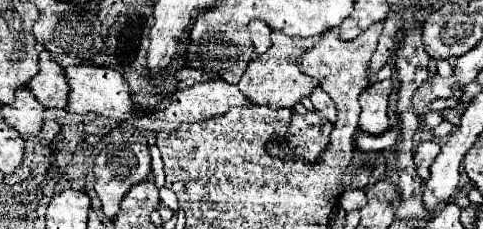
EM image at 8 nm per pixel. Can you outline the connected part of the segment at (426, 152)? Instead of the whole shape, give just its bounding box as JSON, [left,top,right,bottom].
[414,142,440,180]

